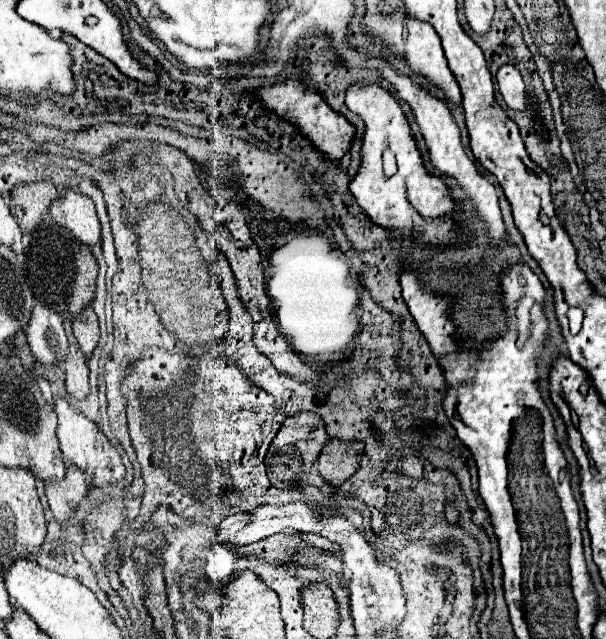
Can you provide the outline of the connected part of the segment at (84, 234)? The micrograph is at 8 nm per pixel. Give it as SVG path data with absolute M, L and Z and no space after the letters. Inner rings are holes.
M67 190L59 200L53 202L51 218L61 228L67 228L73 238L83 242L85 246L93 248L101 244L101 224L91 198L75 190Z

